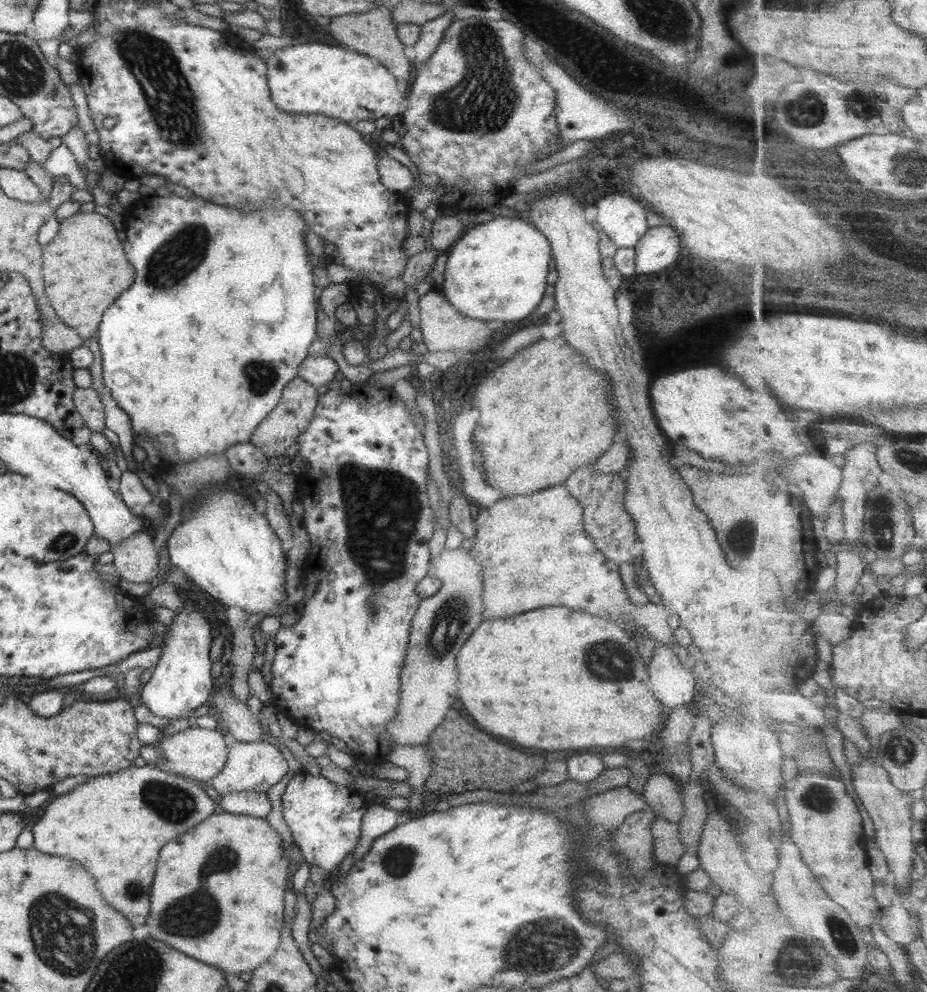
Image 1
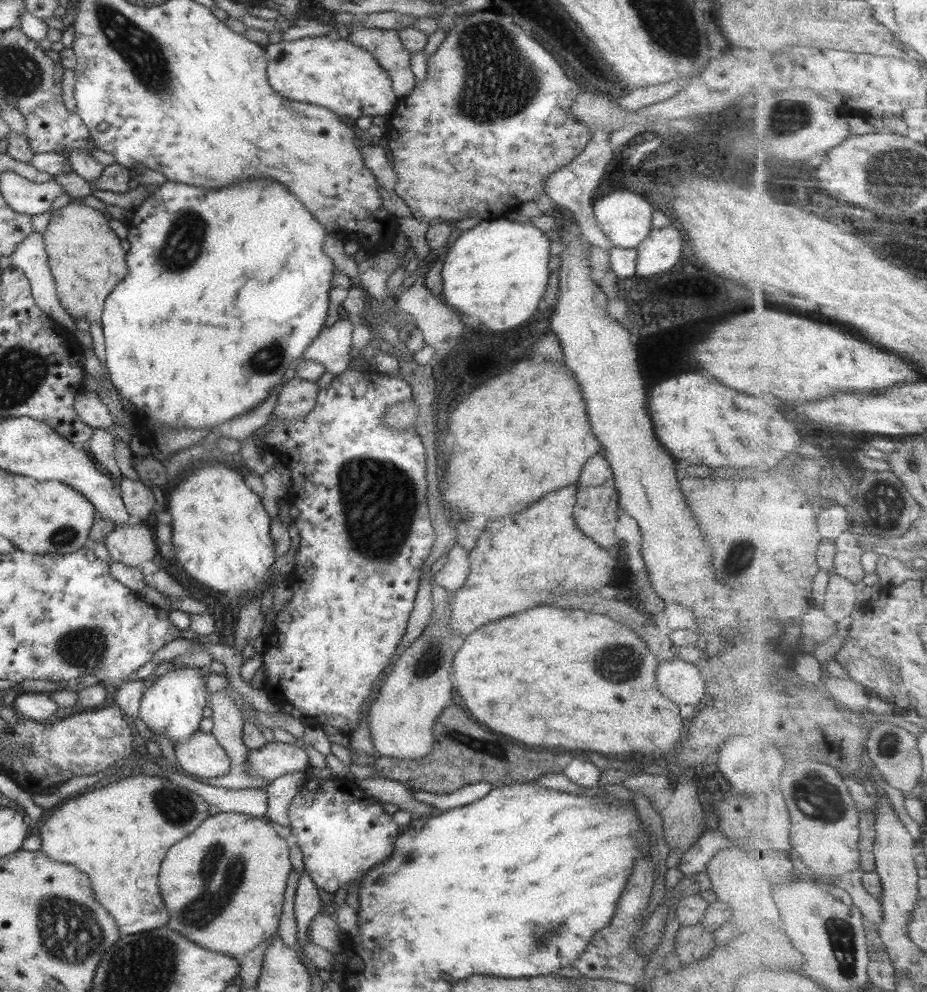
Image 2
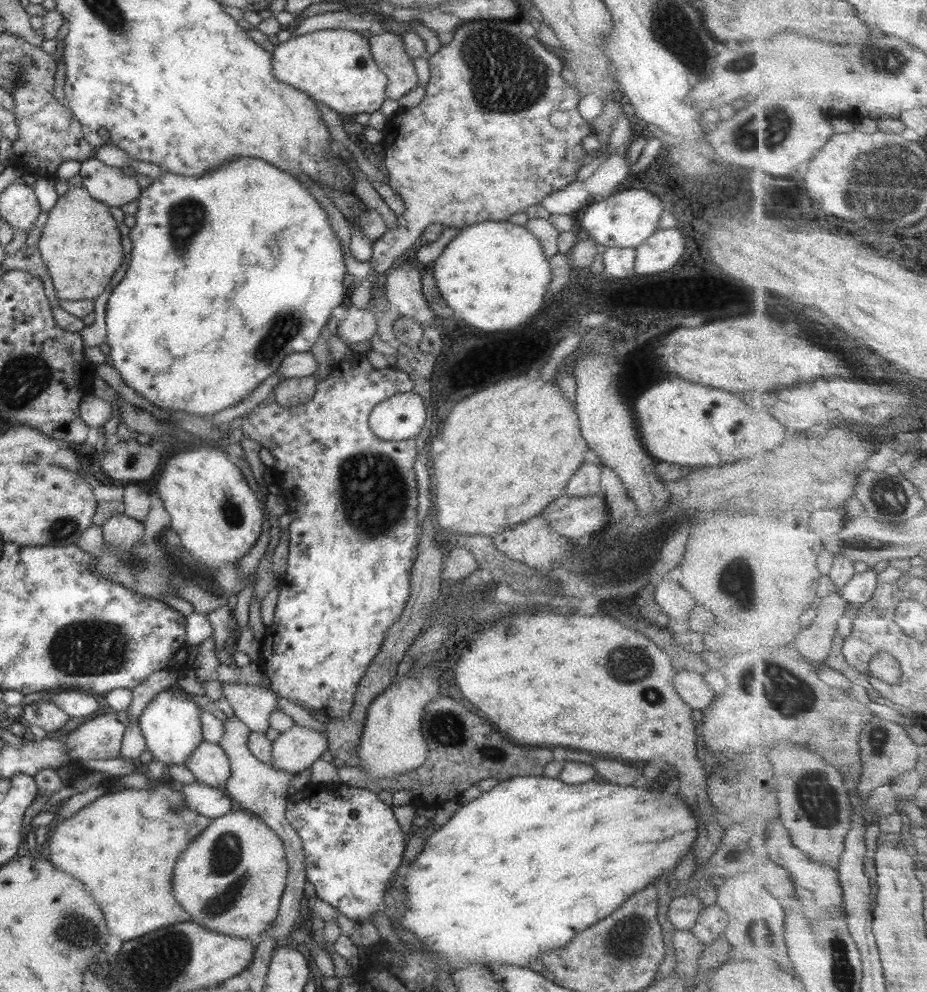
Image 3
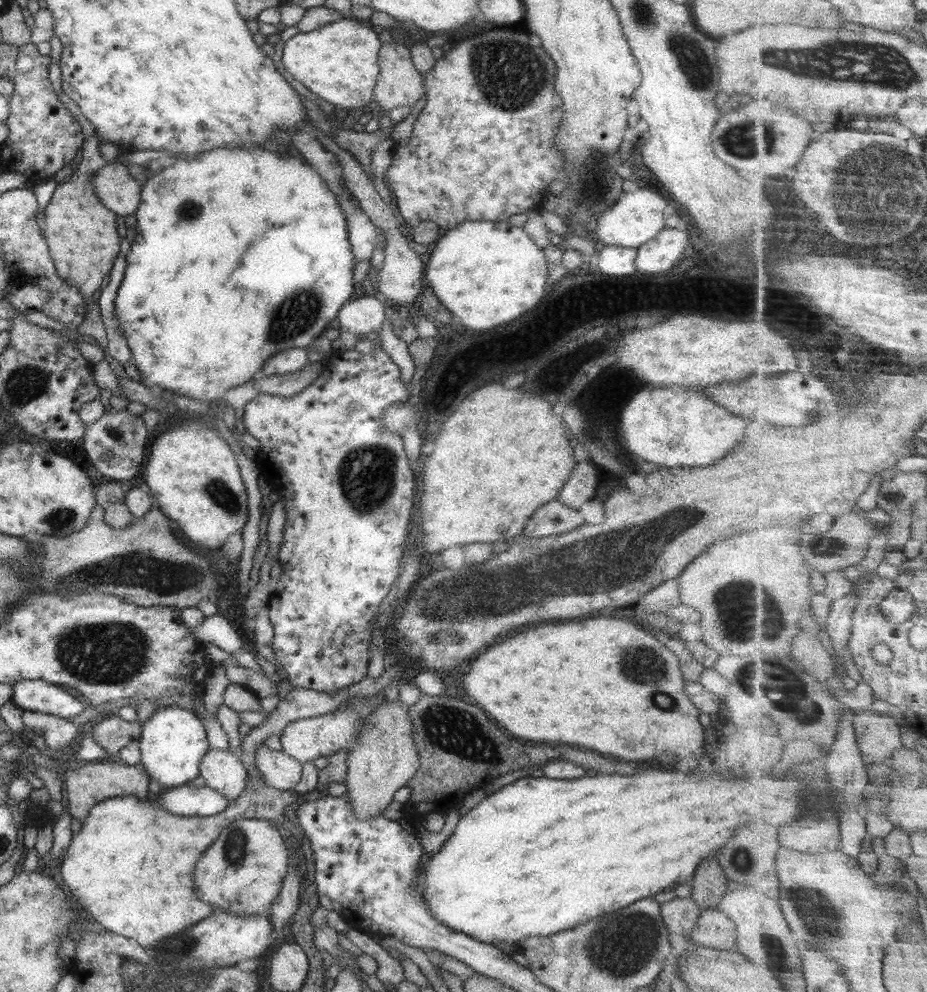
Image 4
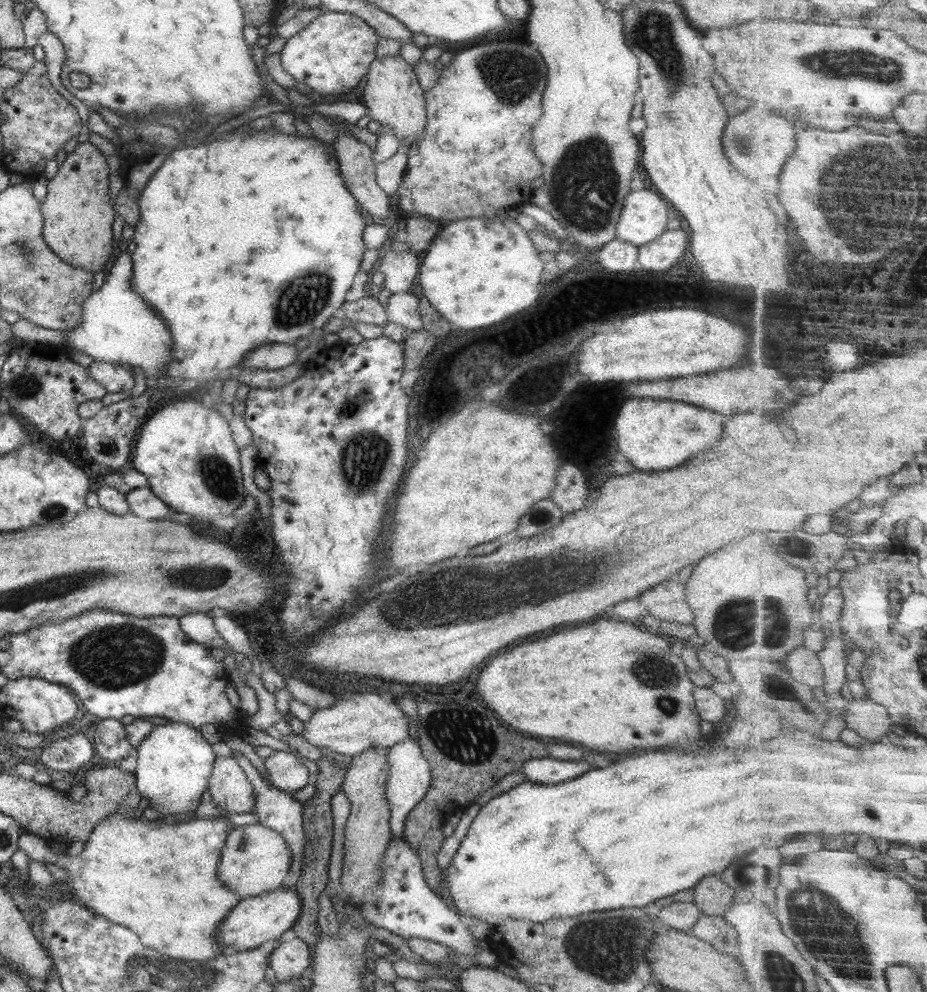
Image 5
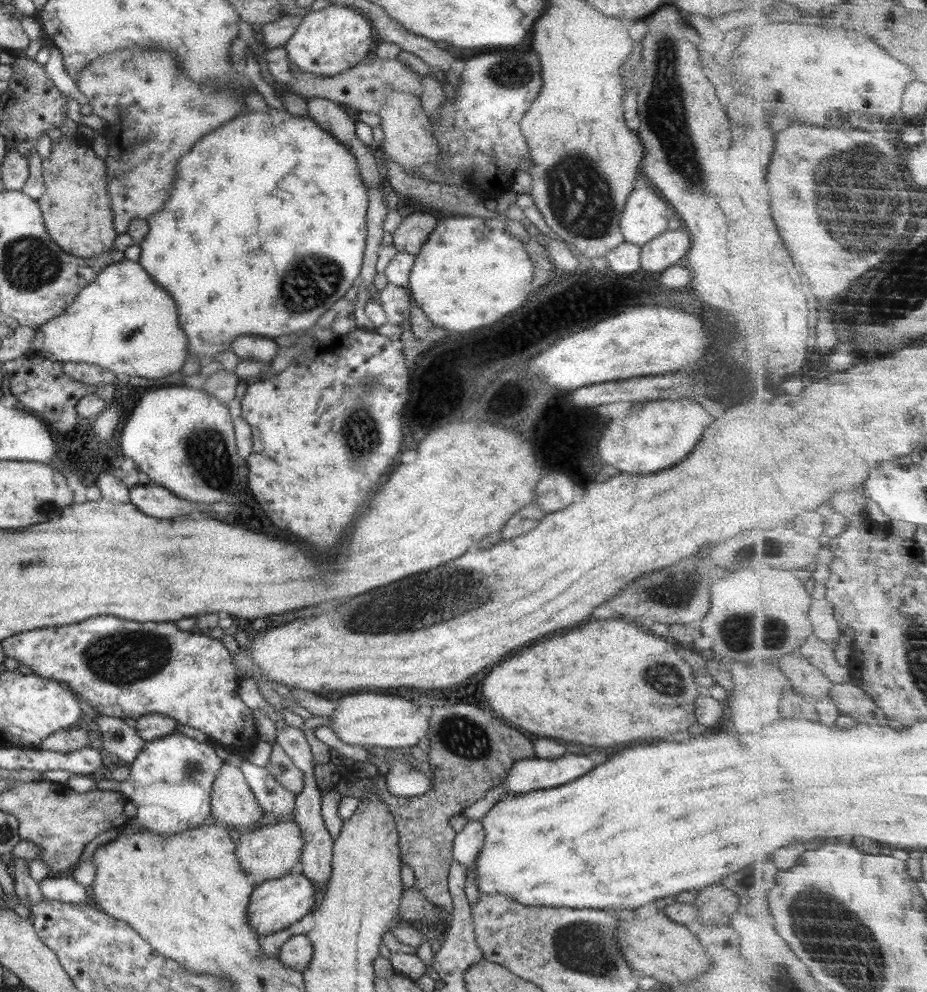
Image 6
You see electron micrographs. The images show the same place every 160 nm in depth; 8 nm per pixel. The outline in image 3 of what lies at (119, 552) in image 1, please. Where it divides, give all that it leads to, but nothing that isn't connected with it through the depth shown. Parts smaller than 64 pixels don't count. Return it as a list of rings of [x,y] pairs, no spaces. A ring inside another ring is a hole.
[[[122,511],[109,517],[101,529],[104,544],[116,550],[129,549],[144,539],[142,523],[125,516]]]

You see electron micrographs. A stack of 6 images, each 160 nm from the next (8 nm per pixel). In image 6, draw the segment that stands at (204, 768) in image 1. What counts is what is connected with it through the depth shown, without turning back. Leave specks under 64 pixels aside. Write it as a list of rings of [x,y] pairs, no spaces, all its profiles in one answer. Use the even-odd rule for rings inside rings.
[[[223,762],[212,782],[210,822],[228,829],[235,829],[236,826],[251,827],[263,816],[262,810],[239,767]]]

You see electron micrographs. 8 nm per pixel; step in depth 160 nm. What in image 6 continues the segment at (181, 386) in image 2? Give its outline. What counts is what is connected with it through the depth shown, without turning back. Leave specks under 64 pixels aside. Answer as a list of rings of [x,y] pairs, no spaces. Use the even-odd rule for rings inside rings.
[[[269,108],[265,114],[253,114],[250,111],[240,114],[219,130],[204,134],[199,142],[193,143],[189,152],[185,152],[185,156],[177,160],[174,166],[175,178],[171,182],[171,190],[163,202],[163,208],[161,212],[155,212],[146,218],[148,234],[138,244],[138,263],[155,284],[173,299],[177,309],[177,324],[185,334],[187,354],[199,359],[219,358],[219,352],[230,350],[231,341],[238,336],[255,335],[273,340],[278,336],[306,332],[351,288],[353,280],[360,276],[363,262],[368,196],[365,185],[361,183],[355,157],[328,132],[321,130],[309,116],[293,116],[273,108]]]

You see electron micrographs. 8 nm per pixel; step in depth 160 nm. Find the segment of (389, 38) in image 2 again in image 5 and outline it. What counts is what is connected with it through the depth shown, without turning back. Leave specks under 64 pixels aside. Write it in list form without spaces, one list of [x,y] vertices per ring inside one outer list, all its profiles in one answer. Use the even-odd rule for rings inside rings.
[[[399,54],[371,61],[360,101],[364,102],[370,120],[377,121],[380,128],[391,127],[399,143],[411,144],[425,126],[424,92],[412,66],[403,61]]]

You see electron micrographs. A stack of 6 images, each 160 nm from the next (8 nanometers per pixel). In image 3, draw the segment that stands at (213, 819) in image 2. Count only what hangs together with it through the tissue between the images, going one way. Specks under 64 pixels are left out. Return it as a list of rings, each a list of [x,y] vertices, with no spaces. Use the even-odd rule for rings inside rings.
[[[234,807],[212,819],[177,856],[171,892],[191,922],[225,937],[255,940],[277,916],[287,867],[281,839],[257,816]]]

